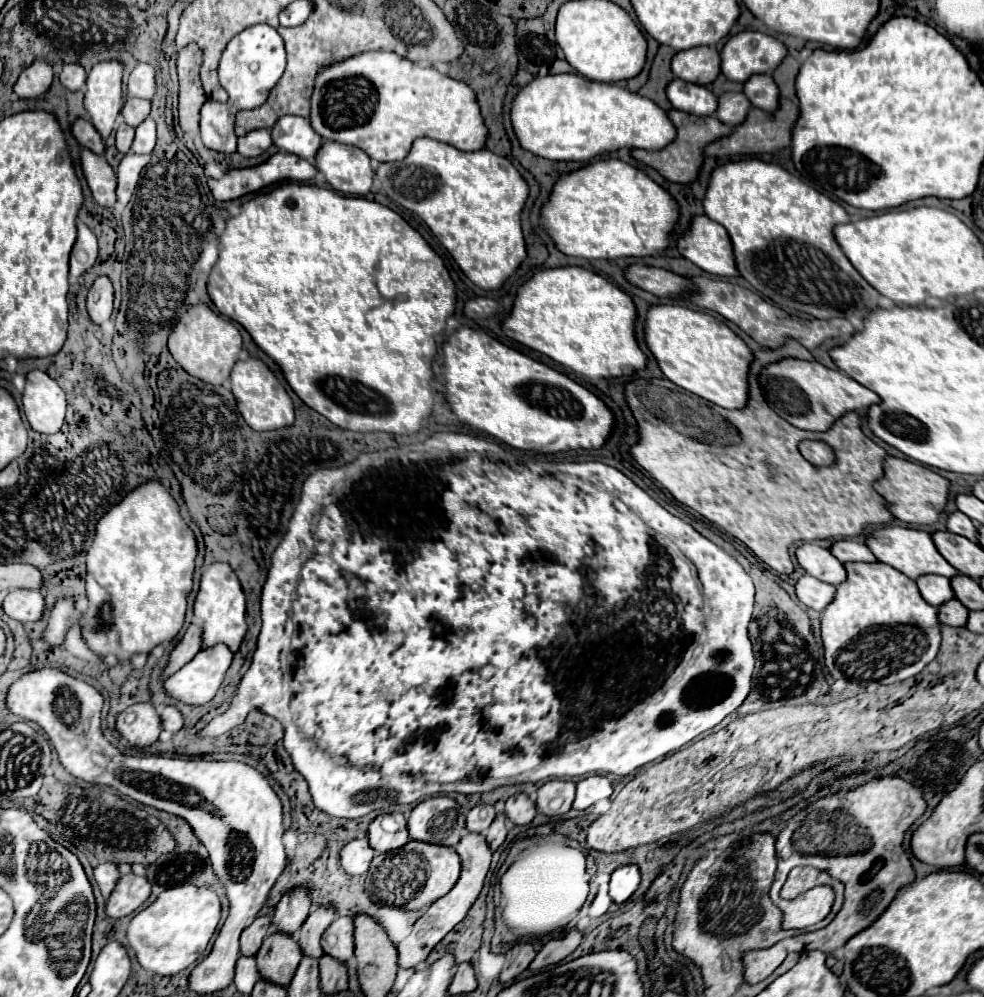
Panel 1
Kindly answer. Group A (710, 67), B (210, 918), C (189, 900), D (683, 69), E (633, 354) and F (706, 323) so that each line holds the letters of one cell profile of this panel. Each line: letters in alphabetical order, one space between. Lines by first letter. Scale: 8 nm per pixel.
A D
B C
E
F

